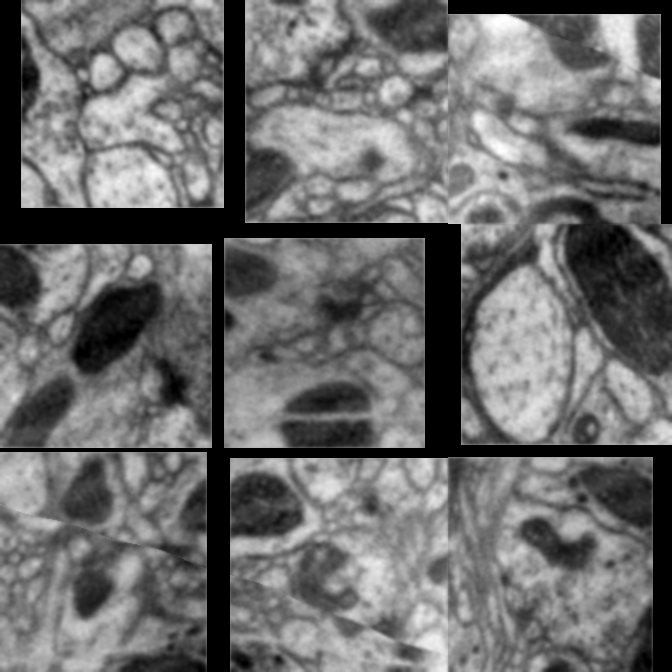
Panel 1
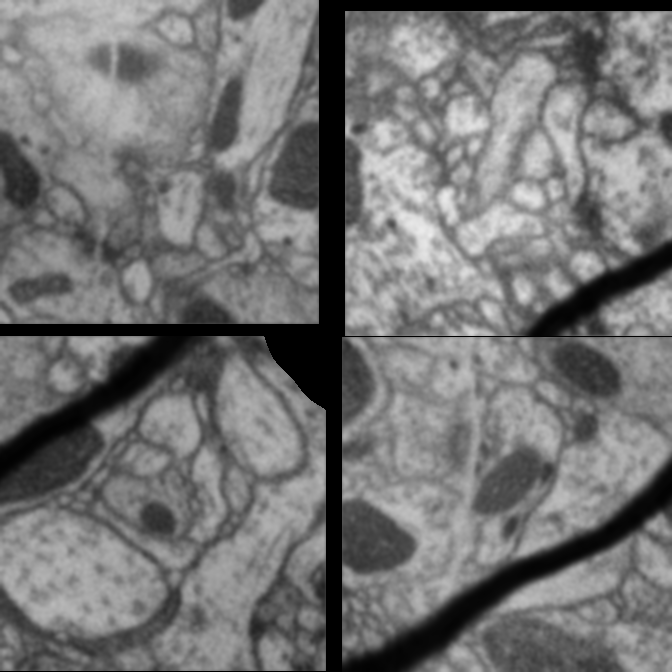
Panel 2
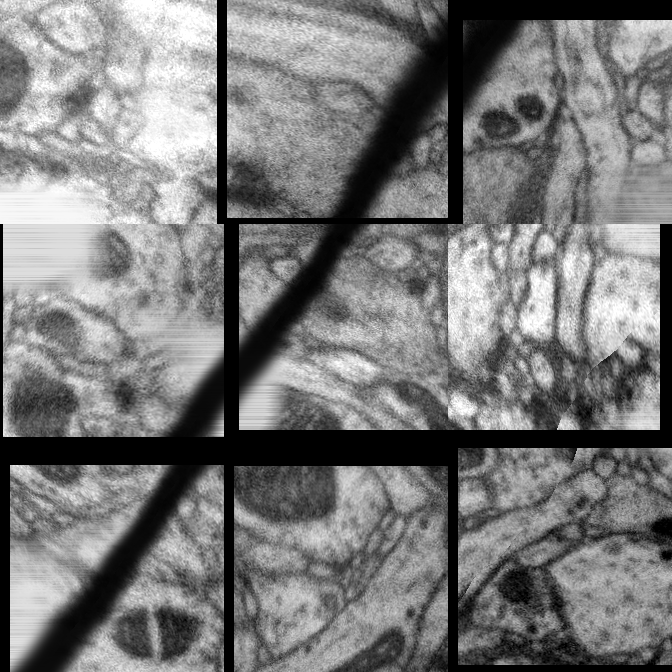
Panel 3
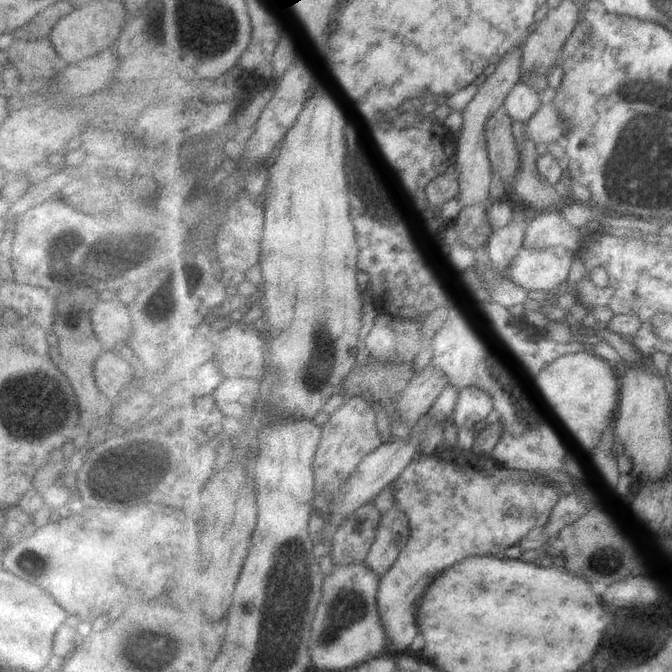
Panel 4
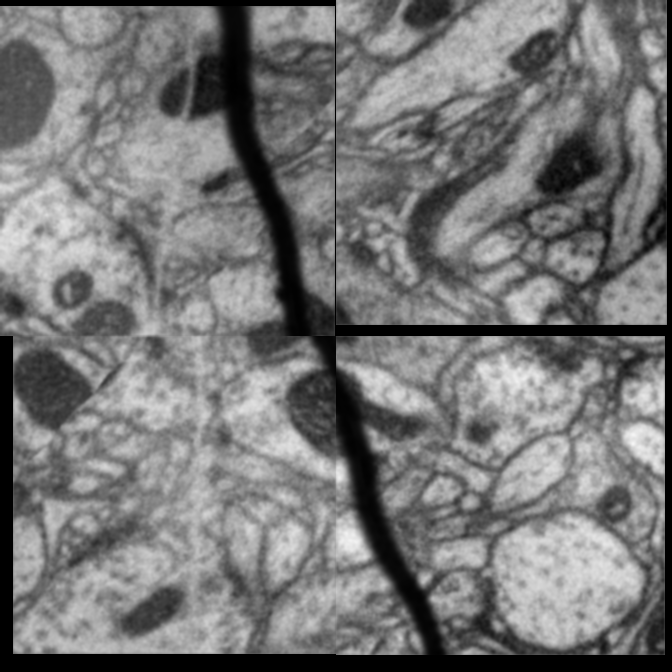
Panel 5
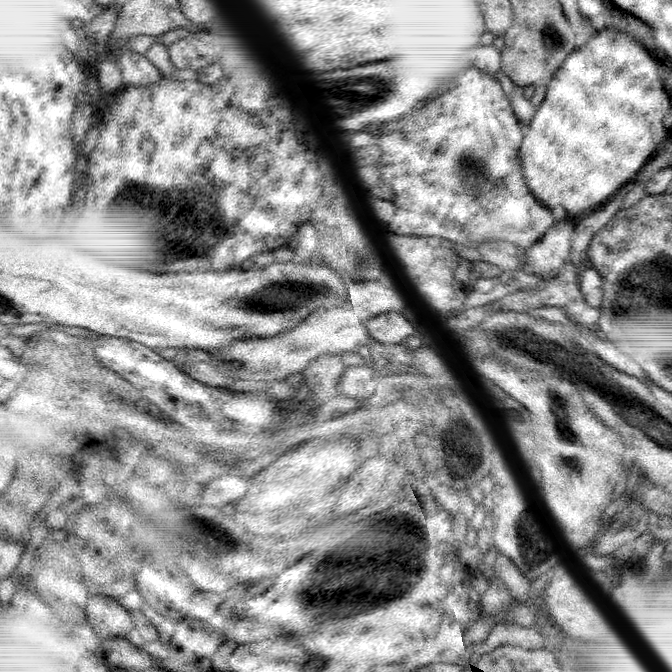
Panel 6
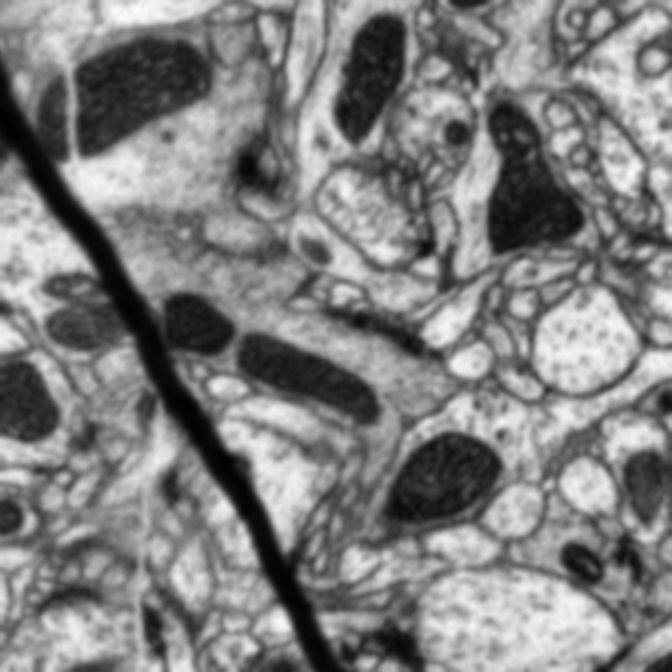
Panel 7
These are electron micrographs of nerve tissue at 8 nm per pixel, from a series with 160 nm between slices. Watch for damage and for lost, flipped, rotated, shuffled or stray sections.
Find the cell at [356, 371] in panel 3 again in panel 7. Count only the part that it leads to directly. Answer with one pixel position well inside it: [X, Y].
[228, 387]

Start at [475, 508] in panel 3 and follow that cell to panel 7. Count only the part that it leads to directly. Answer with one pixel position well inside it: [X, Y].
[358, 563]

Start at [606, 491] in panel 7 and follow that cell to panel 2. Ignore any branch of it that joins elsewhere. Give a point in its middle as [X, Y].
[178, 425]

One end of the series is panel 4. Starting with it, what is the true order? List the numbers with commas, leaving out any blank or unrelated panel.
4, 6, 2, 1, 7, 5, 3

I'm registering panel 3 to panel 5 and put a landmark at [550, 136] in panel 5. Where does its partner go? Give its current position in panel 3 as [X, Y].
[530, 193]

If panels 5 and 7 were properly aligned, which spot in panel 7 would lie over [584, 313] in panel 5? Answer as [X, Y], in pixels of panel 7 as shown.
[536, 356]

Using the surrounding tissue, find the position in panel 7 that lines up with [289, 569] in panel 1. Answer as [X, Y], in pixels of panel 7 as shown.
[81, 346]

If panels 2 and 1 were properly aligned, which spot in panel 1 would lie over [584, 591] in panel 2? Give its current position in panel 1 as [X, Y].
[475, 601]

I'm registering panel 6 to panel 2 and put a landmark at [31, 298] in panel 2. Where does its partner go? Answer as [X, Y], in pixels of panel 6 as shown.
[342, 497]

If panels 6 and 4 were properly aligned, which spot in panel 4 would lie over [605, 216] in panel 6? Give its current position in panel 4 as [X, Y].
[440, 667]

